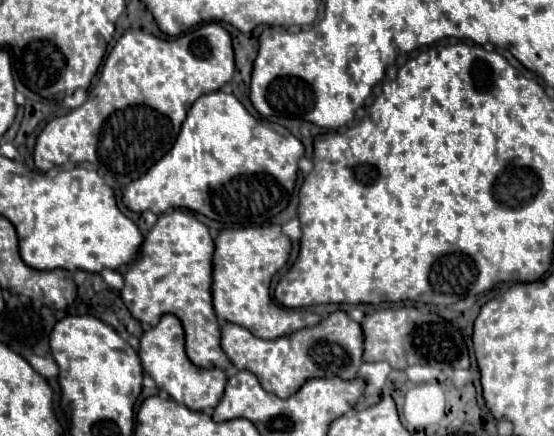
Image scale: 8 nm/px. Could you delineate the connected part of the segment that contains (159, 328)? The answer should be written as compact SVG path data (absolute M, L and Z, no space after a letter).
M165 314L157 326L143 332L139 356L143 362L143 370L155 380L155 384L161 390L169 392L169 396L175 402L179 402L191 410L207 410L207 408L215 408L219 404L219 400L223 396L225 380L227 380L225 372L221 372L219 368L205 370L205 368L199 368L189 362L189 358L185 354L183 324L177 316Z

